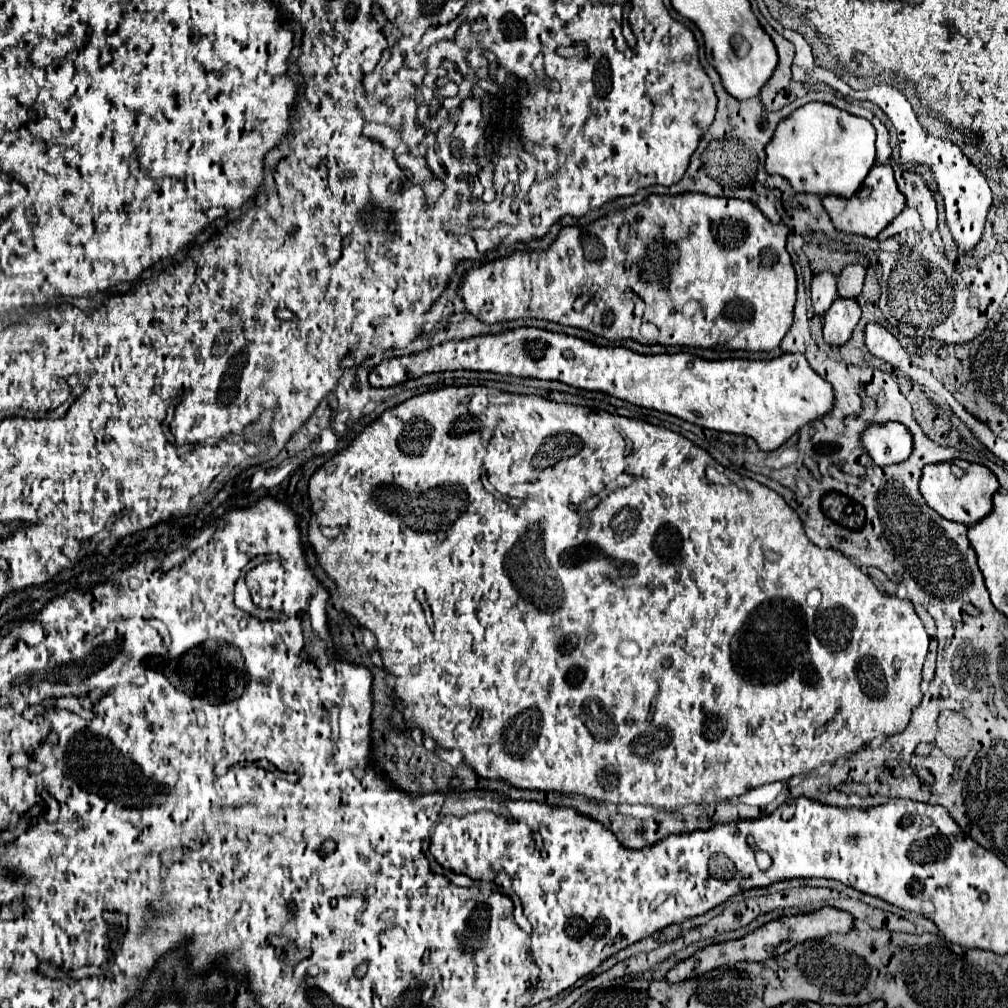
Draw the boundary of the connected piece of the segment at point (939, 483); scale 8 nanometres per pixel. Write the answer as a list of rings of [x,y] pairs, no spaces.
[[[956,460],[956,468],[962,470],[962,474],[954,474],[952,462],[942,462],[942,464],[928,464],[922,470],[922,480],[920,480],[920,494],[924,496],[926,504],[936,510],[942,518],[960,522],[964,526],[974,526],[980,522],[984,516],[992,512],[992,496],[998,492],[998,480],[996,476],[982,464],[966,462],[966,460]]]

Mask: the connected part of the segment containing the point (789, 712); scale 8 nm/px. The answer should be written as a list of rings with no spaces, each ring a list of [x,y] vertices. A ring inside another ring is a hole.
[[[450,386],[440,388],[434,392],[424,392],[402,402],[396,408],[386,410],[378,420],[364,428],[364,432],[342,452],[328,460],[310,480],[308,486],[312,512],[318,518],[320,526],[308,526],[308,542],[318,556],[318,564],[326,570],[326,574],[336,582],[340,592],[342,610],[358,620],[360,626],[370,630],[376,636],[376,650],[382,656],[384,668],[396,678],[394,684],[394,700],[402,706],[402,720],[404,730],[422,730],[422,734],[430,736],[438,746],[446,750],[460,750],[464,754],[464,762],[480,776],[488,780],[504,780],[506,784],[522,790],[544,790],[544,792],[562,792],[562,794],[582,794],[592,800],[610,802],[610,804],[652,804],[664,810],[678,810],[686,804],[710,804],[716,800],[736,798],[746,794],[748,790],[768,784],[768,782],[784,782],[794,776],[810,774],[812,770],[820,768],[822,764],[834,764],[838,758],[858,752],[862,746],[870,744],[872,738],[878,736],[894,736],[902,732],[912,716],[912,710],[920,704],[922,692],[922,664],[928,652],[928,636],[926,630],[914,612],[910,600],[902,600],[898,596],[882,594],[874,582],[862,574],[842,552],[838,550],[822,550],[814,546],[798,518],[798,514],[784,502],[780,494],[762,486],[756,480],[744,478],[724,466],[720,466],[706,450],[698,448],[690,440],[680,434],[674,434],[666,428],[646,424],[642,420],[622,418],[608,412],[596,412],[584,406],[572,404],[558,404],[540,396],[522,396],[522,394],[508,394],[484,386]],[[710,468],[716,472],[716,480],[710,474]],[[630,476],[630,482],[622,482],[620,478]],[[422,588],[426,592],[428,606],[434,616],[434,626],[430,628],[424,616],[424,608],[416,598],[416,590]],[[818,588],[822,592],[820,600],[820,616],[818,608],[810,608],[806,604],[806,596],[810,590]]]

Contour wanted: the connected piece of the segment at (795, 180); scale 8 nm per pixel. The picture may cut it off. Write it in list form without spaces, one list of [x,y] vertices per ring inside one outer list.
[[[808,102],[778,124],[772,140],[766,146],[766,172],[784,176],[796,192],[810,192],[818,196],[834,194],[834,196],[850,198],[860,188],[866,174],[874,166],[876,160],[874,140],[876,140],[876,130],[866,118],[852,116],[824,102]]]

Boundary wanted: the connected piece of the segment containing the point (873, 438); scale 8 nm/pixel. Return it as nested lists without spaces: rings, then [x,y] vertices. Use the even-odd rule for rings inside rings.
[[[900,422],[872,424],[862,436],[862,444],[878,466],[904,462],[912,454],[912,434]]]

